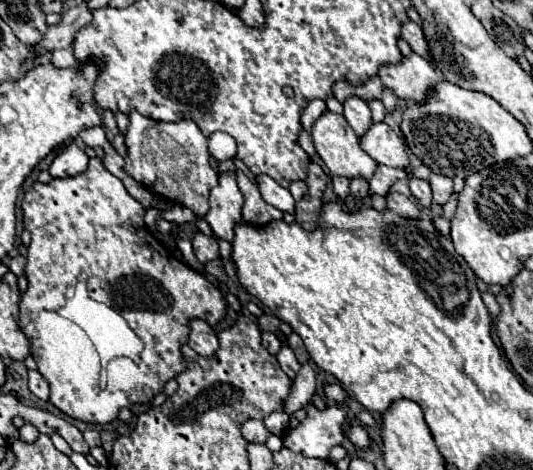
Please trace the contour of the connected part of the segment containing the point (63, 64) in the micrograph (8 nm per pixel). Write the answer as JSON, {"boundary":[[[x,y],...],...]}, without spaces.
{"boundary":[[[55,50],[53,64],[55,64],[55,68],[75,68],[77,66],[71,50]]]}

